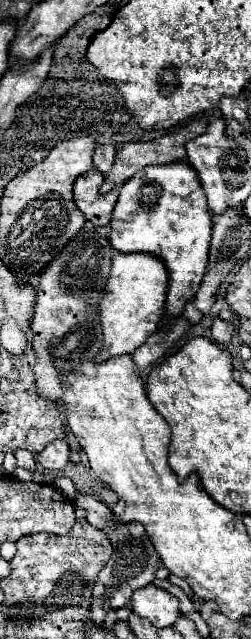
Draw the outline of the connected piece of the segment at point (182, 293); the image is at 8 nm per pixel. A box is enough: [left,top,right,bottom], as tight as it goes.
[110,162,212,318]

